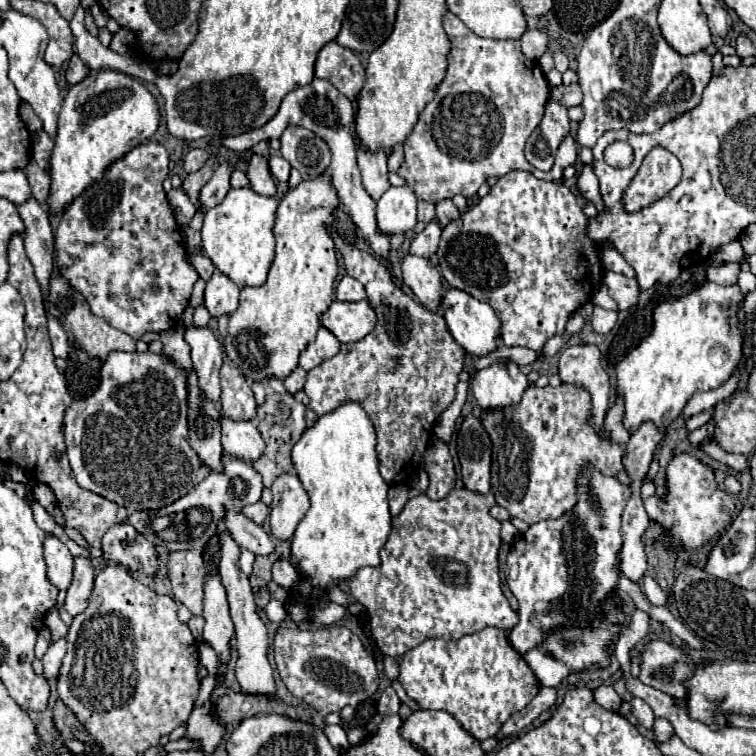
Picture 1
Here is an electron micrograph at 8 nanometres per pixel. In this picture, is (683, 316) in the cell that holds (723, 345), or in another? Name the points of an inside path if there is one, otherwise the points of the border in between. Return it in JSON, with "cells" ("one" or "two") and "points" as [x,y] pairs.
{"cells":"one","points":[[702,334]]}

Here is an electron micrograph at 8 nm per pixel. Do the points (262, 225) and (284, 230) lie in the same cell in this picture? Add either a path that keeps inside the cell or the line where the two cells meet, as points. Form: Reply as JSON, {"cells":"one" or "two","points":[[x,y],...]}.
{"cells":"two","points":[[241,288],[258,288],[267,281],[270,267],[275,259],[276,238],[273,228],[280,197]]}

